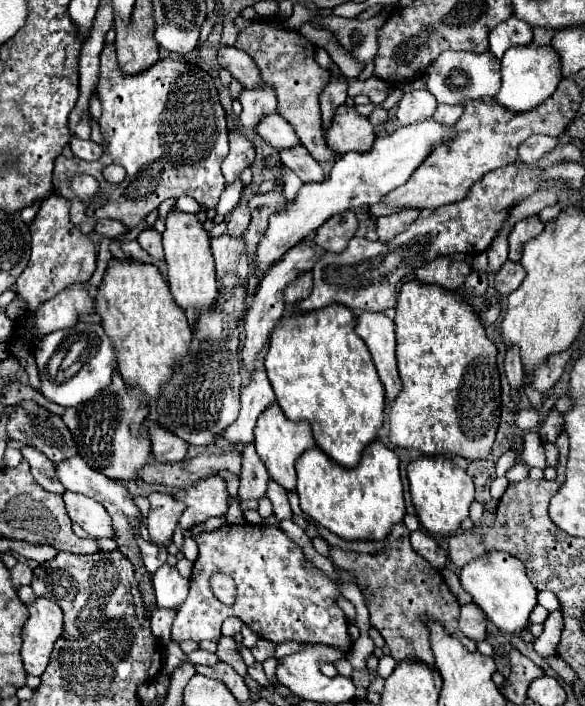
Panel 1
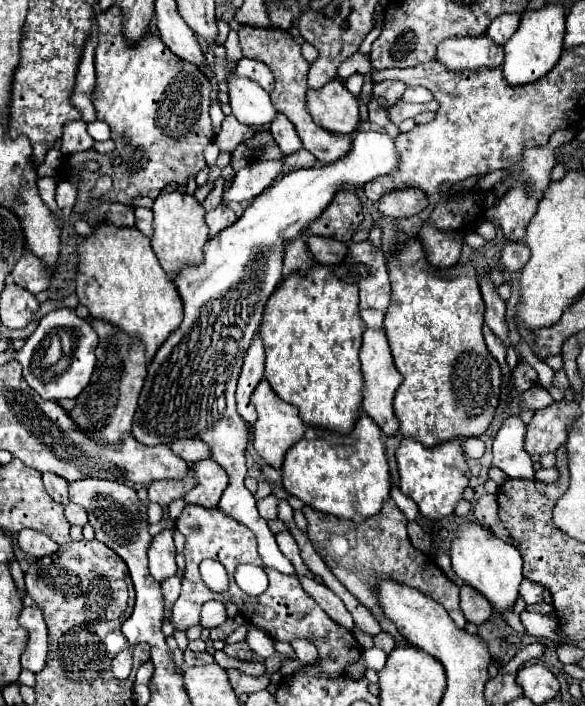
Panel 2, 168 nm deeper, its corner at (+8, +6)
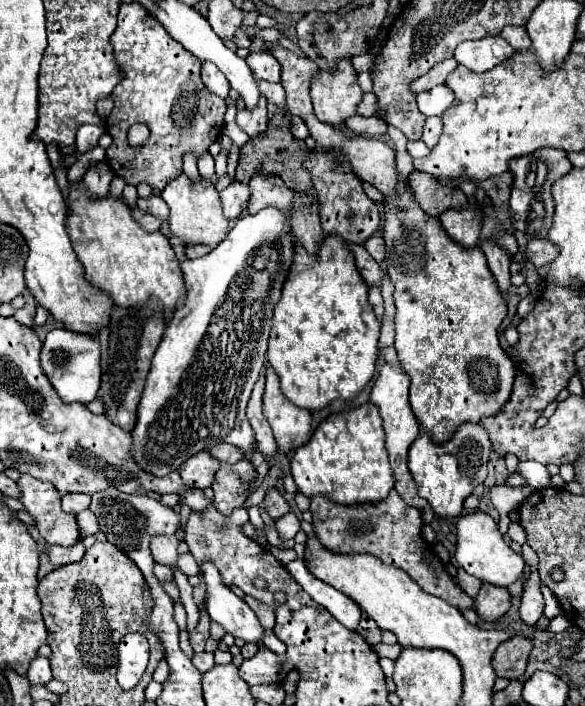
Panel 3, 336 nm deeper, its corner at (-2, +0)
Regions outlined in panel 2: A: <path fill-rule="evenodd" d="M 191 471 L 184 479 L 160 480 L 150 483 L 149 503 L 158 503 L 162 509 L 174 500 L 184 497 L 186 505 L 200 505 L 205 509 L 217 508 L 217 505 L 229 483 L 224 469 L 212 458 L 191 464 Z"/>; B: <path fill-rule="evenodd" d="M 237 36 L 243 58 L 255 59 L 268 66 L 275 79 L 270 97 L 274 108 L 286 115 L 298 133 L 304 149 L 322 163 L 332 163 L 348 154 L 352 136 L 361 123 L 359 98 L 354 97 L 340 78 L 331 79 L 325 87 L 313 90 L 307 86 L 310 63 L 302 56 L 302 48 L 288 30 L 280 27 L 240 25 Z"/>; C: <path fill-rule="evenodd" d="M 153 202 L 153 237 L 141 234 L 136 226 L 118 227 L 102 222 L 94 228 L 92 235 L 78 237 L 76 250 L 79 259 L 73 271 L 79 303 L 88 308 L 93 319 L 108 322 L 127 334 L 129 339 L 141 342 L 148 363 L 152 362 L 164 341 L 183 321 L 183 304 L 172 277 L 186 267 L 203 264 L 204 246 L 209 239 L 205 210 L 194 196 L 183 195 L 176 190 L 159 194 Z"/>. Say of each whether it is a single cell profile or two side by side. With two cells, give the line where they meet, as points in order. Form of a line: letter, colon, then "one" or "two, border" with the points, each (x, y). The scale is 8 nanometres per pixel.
A: two, border (191, 470), (194, 484), (184, 496)
B: two, border (309, 89), (305, 98), (311, 118), (334, 134), (352, 134)
C: two, border (151, 238), (150, 246), (159, 264), (172, 276)

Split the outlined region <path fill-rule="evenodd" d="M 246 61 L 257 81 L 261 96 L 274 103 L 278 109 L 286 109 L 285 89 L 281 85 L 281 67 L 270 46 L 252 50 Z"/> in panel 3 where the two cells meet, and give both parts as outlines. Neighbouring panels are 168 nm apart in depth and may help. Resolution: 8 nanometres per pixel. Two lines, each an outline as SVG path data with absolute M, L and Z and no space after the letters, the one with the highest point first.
M270 46L252 50L246 61L255 76L271 84L281 83L281 67L271 52Z
M255 75L253 76L253 79L257 81L259 90L261 90L261 96L264 96L264 98L267 99L267 102L274 103L278 109L286 109L285 89L282 87L281 83L271 84Z

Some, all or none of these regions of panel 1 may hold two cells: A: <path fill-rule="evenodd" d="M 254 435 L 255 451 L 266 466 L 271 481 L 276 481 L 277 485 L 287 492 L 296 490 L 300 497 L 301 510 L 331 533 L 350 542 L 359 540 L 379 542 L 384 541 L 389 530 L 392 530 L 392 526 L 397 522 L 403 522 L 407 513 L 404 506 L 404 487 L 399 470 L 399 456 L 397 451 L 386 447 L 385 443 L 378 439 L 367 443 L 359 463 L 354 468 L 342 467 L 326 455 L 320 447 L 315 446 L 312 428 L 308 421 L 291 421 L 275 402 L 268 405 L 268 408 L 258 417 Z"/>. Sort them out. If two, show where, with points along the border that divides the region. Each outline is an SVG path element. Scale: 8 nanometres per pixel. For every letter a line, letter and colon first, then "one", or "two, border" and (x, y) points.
A: two, border (315, 446), (310, 446), (295, 461), (295, 489)

